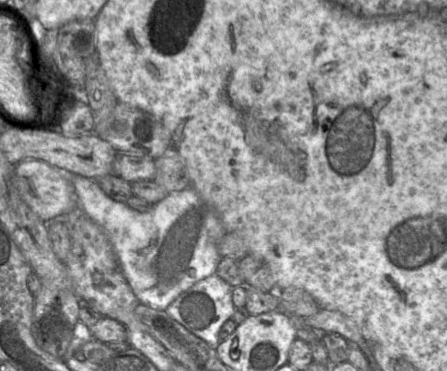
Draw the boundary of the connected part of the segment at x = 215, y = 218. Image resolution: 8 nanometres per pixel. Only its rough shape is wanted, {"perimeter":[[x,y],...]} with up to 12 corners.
{"perimeter":[[63,168],[140,303],[216,273],[227,229],[191,186],[138,211]]}

